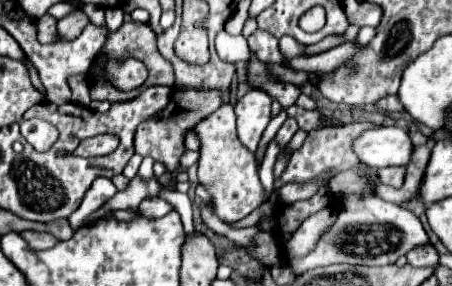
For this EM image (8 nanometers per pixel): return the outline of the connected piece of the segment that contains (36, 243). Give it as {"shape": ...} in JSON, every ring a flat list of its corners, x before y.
{"shape":[[24,231,24,233,20,233,22,235,22,239,34,249,34,251,42,251,42,249,52,249,56,243,58,243,58,239,56,237,52,237,50,233,38,233,38,231]]}

